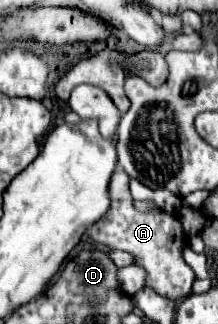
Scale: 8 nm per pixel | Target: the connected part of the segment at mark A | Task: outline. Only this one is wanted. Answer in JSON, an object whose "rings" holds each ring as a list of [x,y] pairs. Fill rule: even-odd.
{"rings":[[[116,170],[108,184],[110,208],[108,212],[88,228],[90,238],[108,248],[124,250],[136,256],[136,264],[148,272],[146,284],[156,288],[158,294],[168,296],[172,300],[182,300],[192,292],[192,282],[196,280],[194,270],[184,262],[182,250],[186,246],[186,238],[182,234],[180,220],[166,210],[140,212],[132,206],[132,194],[128,190],[128,174],[124,170]]]}

